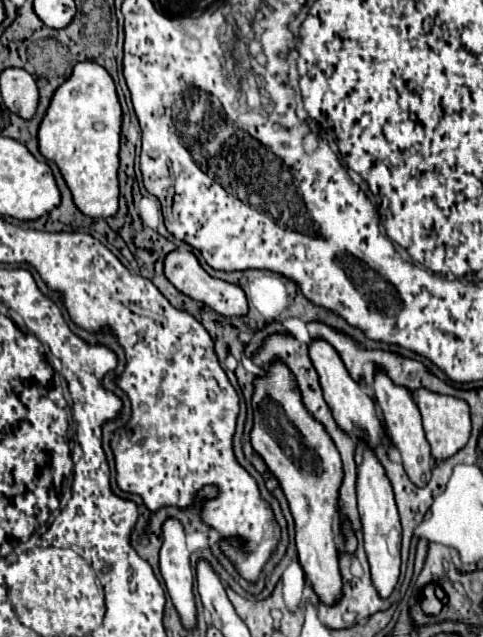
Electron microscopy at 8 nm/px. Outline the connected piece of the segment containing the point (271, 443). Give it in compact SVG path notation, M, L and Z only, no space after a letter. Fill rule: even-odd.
M281 362L265 366L265 376L255 380L253 410L255 424L251 430L251 444L265 460L271 474L279 480L287 496L295 518L299 564L319 600L327 606L335 606L343 594L339 556L333 538L333 522L339 506L337 496L343 482L343 464L337 448L321 422L305 410L301 394L297 386L293 386L293 378L289 378L289 370L285 370Z

